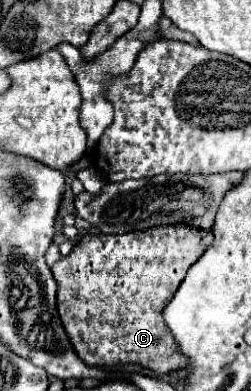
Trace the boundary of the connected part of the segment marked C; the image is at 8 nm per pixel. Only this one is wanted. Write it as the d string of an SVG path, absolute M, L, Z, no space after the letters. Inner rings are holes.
M156 226L144 232L128 232L120 236L84 236L70 256L60 258L52 266L58 282L58 312L78 356L88 366L118 368L138 364L156 374L170 374L186 368L186 358L174 350L174 338L162 320L162 308L176 294L188 268L212 244L212 232L190 226Z

